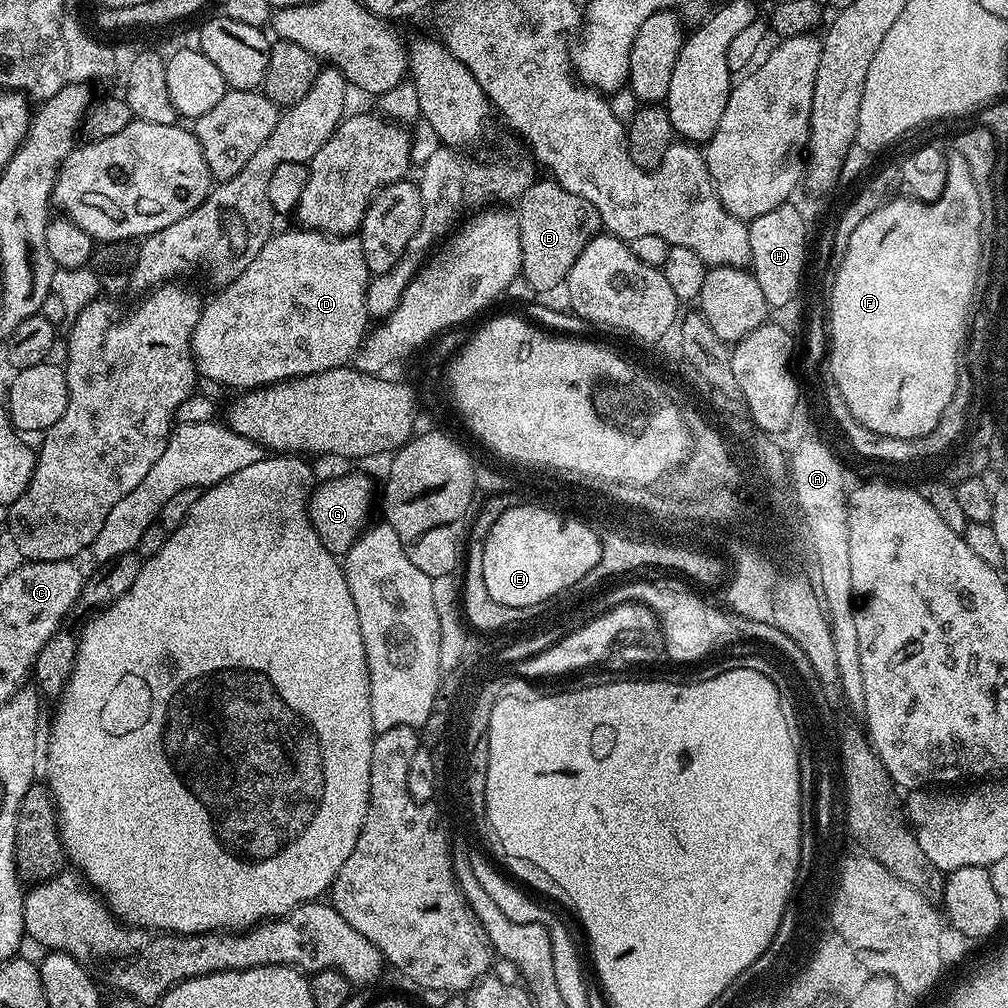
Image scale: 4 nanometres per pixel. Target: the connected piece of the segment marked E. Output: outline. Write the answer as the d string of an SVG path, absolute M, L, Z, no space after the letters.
M521 502L518 511L508 512L492 527L492 540L486 542L484 551L486 587L495 602L531 610L543 600L551 601L552 590L588 574L601 554L600 536L591 525L564 521L560 513L547 515L543 507Z

